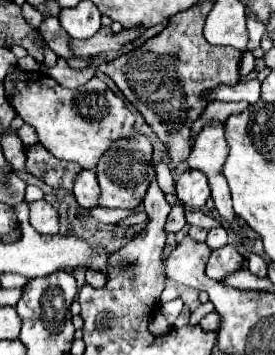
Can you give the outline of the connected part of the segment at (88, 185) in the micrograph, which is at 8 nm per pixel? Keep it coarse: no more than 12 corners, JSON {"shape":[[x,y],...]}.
{"shape":[[83,169],[75,179],[73,195],[79,205],[99,205],[95,171]]}

